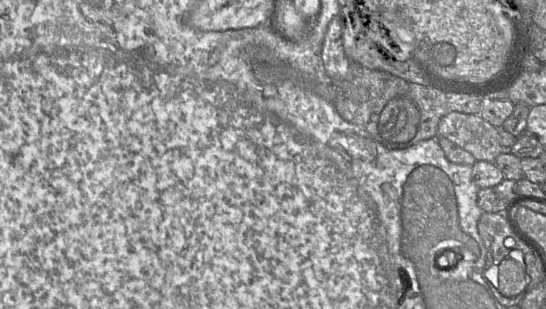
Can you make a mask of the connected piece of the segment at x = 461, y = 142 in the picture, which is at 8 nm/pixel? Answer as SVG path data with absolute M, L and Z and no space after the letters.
M449 112L439 122L437 137L445 137L471 153L477 161L493 162L503 153L497 128L480 114Z

